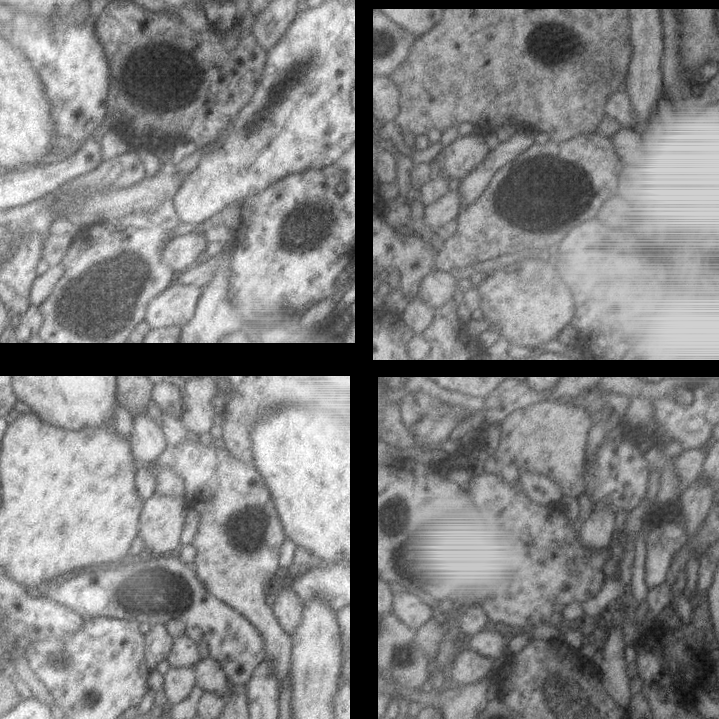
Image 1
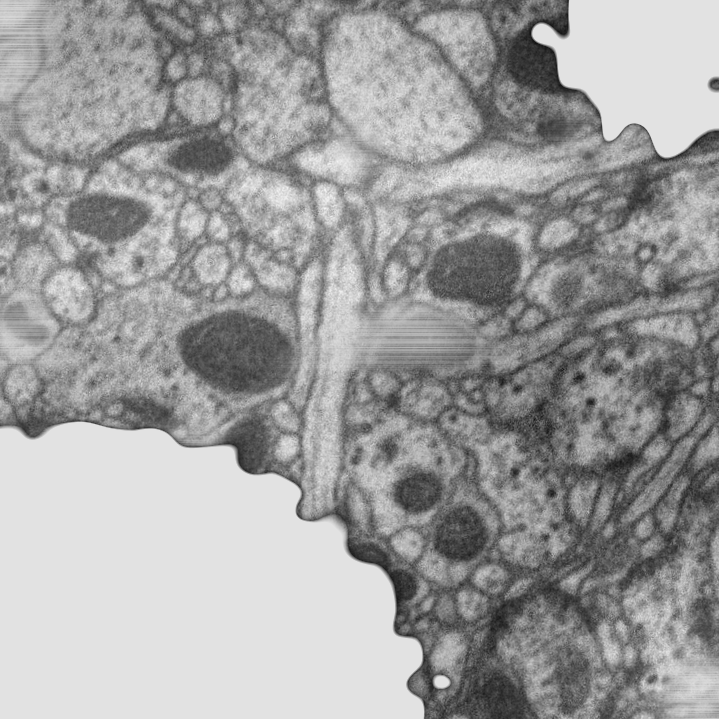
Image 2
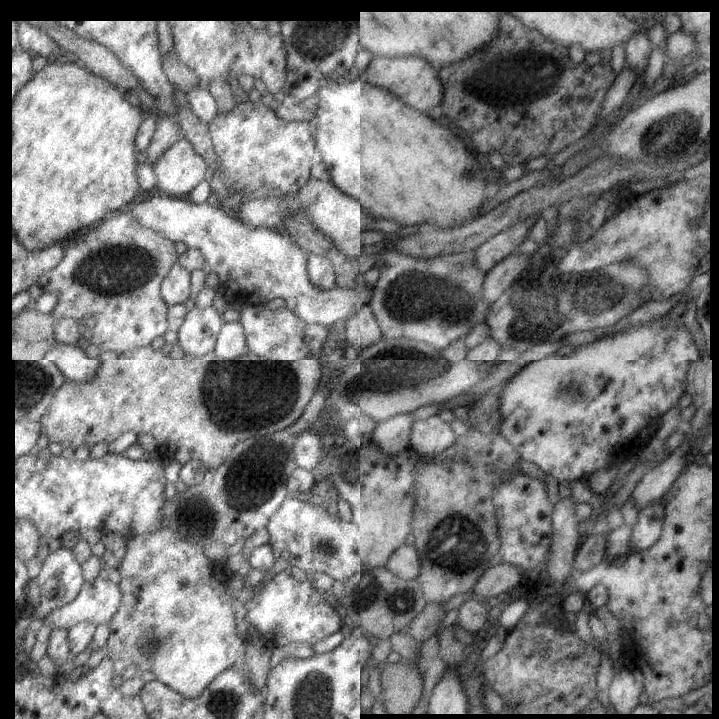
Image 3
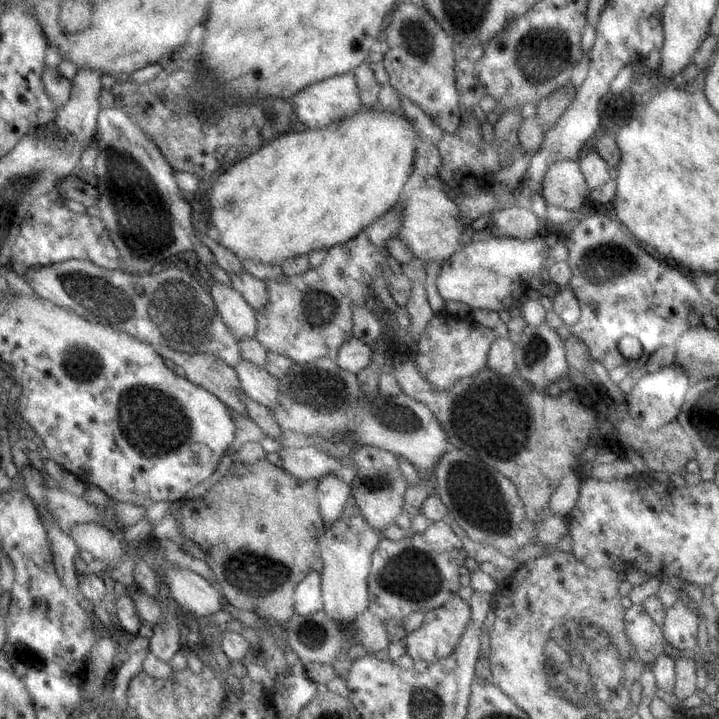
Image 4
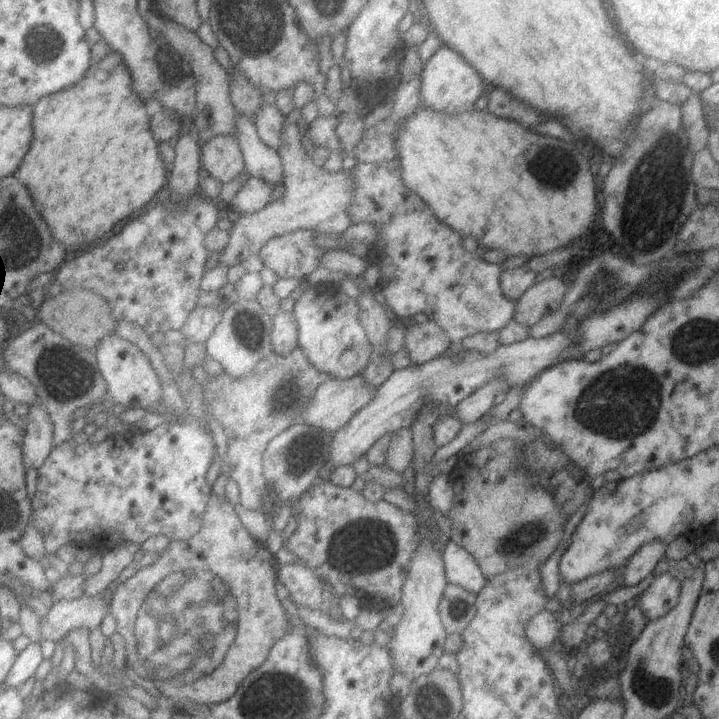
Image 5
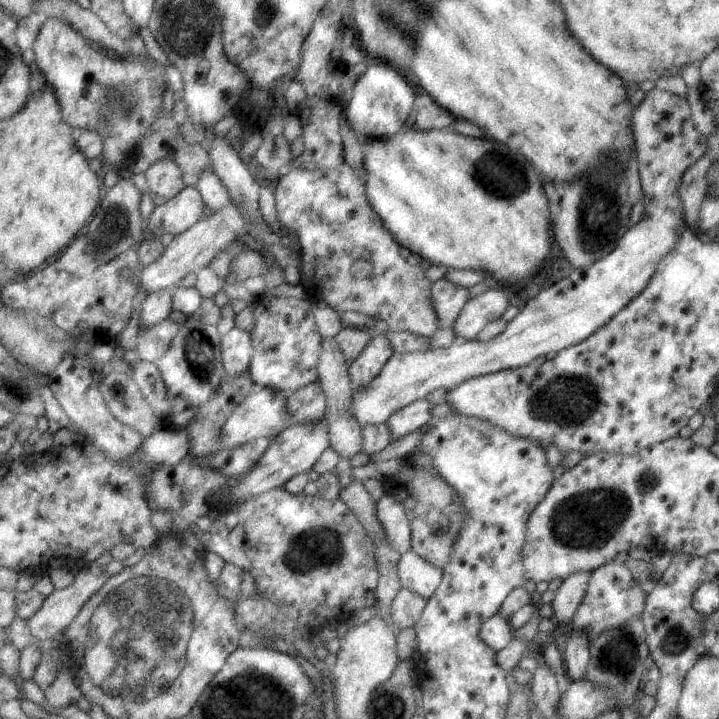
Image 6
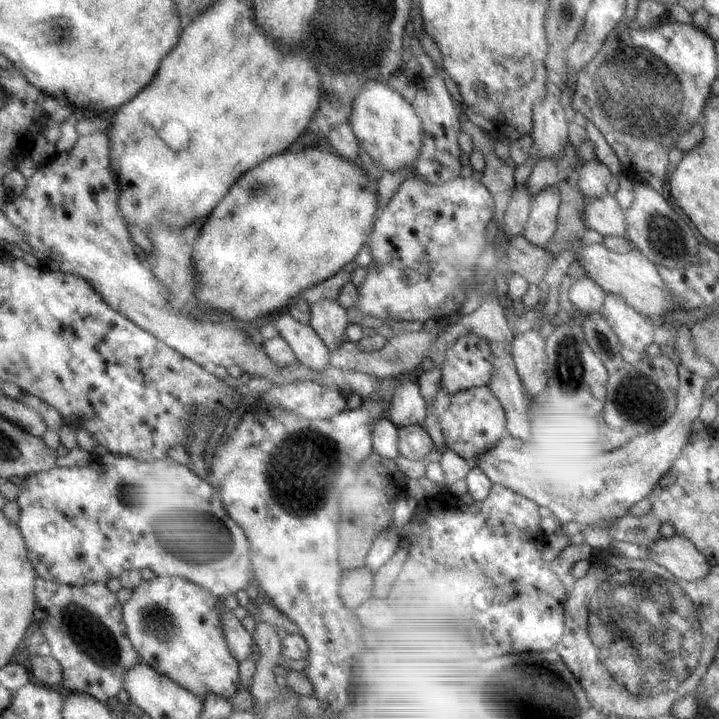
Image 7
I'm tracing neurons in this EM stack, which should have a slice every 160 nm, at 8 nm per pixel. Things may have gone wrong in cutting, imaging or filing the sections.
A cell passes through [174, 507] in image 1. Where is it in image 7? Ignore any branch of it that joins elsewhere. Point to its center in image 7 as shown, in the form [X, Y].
[593, 179]

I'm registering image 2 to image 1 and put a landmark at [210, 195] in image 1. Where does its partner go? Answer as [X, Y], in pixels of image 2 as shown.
[603, 170]

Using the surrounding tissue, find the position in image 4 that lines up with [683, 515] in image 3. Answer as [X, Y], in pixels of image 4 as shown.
[34, 540]

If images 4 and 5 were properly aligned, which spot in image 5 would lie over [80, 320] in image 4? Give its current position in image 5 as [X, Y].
[701, 303]

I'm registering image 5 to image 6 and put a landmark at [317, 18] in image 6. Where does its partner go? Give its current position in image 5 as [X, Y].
[378, 12]

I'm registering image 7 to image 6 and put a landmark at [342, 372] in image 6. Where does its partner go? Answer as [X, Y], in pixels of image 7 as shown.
[428, 375]

